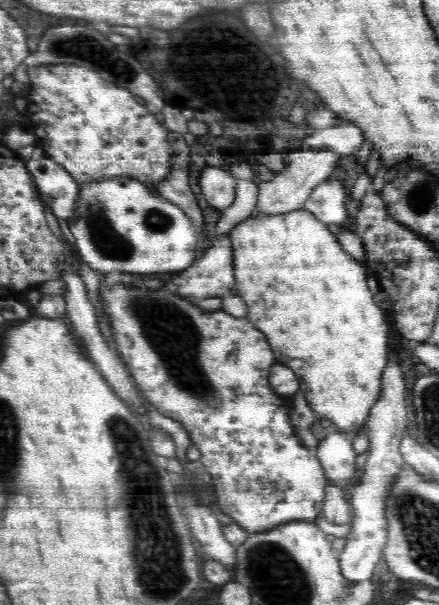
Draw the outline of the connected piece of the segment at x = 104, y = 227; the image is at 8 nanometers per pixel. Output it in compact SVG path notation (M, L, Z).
M112 177L108 180L92 181L92 184L78 188L78 219L68 221L68 225L75 237L81 259L94 271L100 271L101 275L112 271L144 273L144 275L170 273L170 271L182 271L197 260L197 231L194 231L190 219L184 215L180 207L174 207L163 196L152 197L150 193L152 193L151 189L147 189L143 183L132 180L131 177Z

